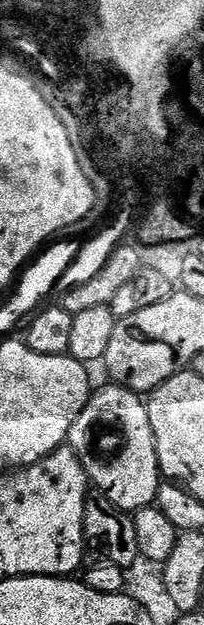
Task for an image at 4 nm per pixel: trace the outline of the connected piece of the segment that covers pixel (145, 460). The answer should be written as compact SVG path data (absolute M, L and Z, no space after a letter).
M125 385L107 386L91 396L76 423L72 423L68 448L80 459L87 482L93 488L95 485L98 488L95 490L108 503L132 515L157 502L158 488L164 484L164 478L147 402Z

